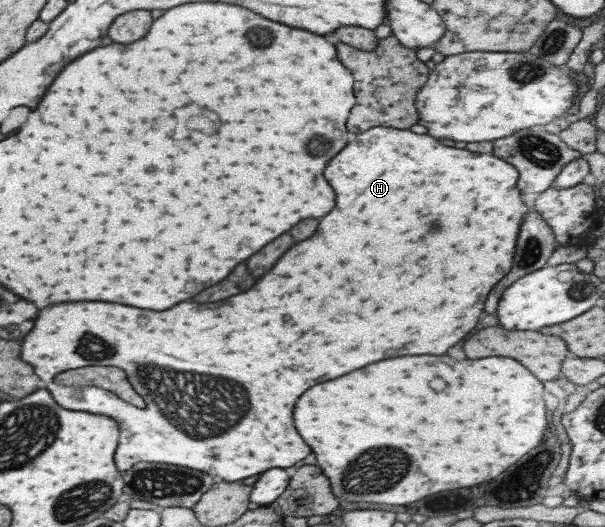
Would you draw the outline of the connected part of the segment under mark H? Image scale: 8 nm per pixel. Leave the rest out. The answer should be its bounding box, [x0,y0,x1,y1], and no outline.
[20,126,527,482]

